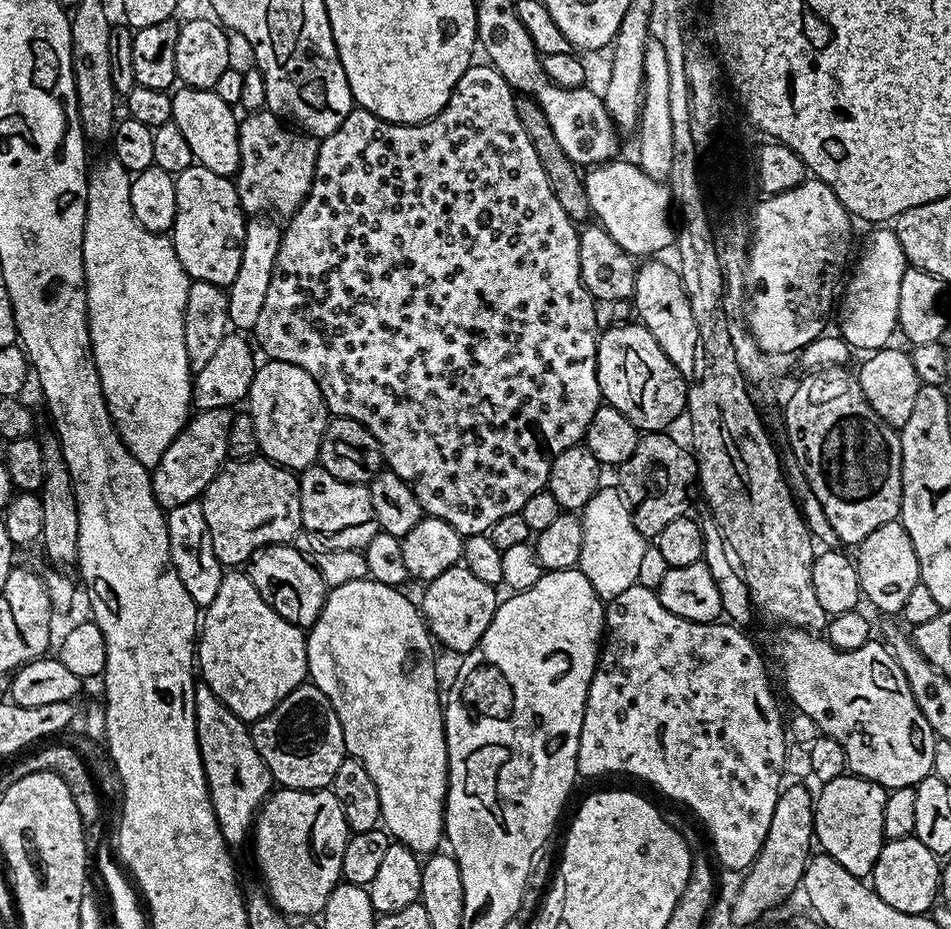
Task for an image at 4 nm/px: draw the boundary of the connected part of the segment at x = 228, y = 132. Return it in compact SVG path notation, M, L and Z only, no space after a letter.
M177 87L171 93L172 120L182 130L182 135L190 145L193 161L206 170L214 170L214 174L235 177L240 169L240 151L238 150L238 134L240 126L235 116L233 105L222 102L218 94L211 88Z

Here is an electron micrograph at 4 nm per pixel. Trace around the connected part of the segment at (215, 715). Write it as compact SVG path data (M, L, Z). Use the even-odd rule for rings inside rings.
M203 682L196 685L196 737L216 821L224 841L236 846L253 835L258 813L274 791L272 775L254 746L249 725L239 720Z

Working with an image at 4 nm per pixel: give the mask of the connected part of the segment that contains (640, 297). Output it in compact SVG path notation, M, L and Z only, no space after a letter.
M648 258L637 267L636 312L639 323L654 334L654 342L662 346L662 354L674 362L674 366L680 371L681 376L688 378L698 368L698 357L702 352L702 341L698 332L698 322L694 322L694 314L690 310L690 298L686 294L684 284L680 280L679 271L668 264L663 264L660 258Z

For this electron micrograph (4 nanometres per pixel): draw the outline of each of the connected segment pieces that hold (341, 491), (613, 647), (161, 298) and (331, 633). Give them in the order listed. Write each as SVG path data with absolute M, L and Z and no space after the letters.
M313 466L310 468L305 468L303 471L299 473L298 479L300 481L300 526L301 529L308 536L315 538L317 540L320 539L325 549L331 550L333 552L336 551L354 551L354 550L363 550L366 545L371 542L372 539L376 536L378 531L378 525L376 519L372 516L374 514L374 505L370 503L370 494L368 493L368 485L367 484L355 484L354 482L342 482L342 478L334 478L334 474L330 474L330 470L326 470L325 468L321 468L319 466Z
M637 582L630 590L622 590L614 599L607 601L604 613L604 634L600 658L596 661L596 673L590 682L590 690L586 698L586 710L582 718L582 734L578 742L578 758L576 771L584 776L608 776L611 772L625 772L628 776L637 776L648 784L653 784L660 792L665 792L672 800L685 804L706 829L710 837L710 848L715 859L720 860L728 868L747 870L752 867L757 854L766 842L766 834L770 830L770 818L774 818L774 806L782 791L780 771L784 768L784 759L788 756L788 740L784 737L784 716L780 713L780 704L772 693L772 684L768 681L768 672L764 669L764 660L760 657L747 631L728 622L703 624L682 618L678 614L670 614L666 606L662 606L659 595Z
M107 158L100 165L91 169L88 178L88 205L86 206L86 222L84 223L84 277L88 283L88 333L92 339L92 356L96 360L96 369L100 375L100 385L108 403L112 420L116 424L125 446L149 470L166 454L170 442L182 431L189 419L188 404L193 403L192 381L194 373L188 366L186 358L186 342L184 341L184 311L186 310L186 294L188 293L189 278L186 270L182 270L182 262L178 262L178 254L172 249L171 239L167 235L146 230L134 218L134 210L130 206L130 186L132 176L114 158Z
M371 578L348 581L344 585L333 587L328 593L322 614L314 626L307 629L308 641L308 676L311 683L322 690L322 694L328 696L330 706L338 714L338 722L342 722L342 734L344 735L344 747L347 755L355 760L361 760L370 770L370 778L374 778L374 786L378 786L378 798L380 799L380 818L383 827L389 837L395 843L405 844L411 852L417 854L431 854L441 847L445 839L444 834L444 799L448 796L448 747L444 737L444 710L442 707L442 692L436 689L436 660L432 657L434 641L428 625L424 623L424 617L415 599L400 593L399 587L391 584L383 584Z

